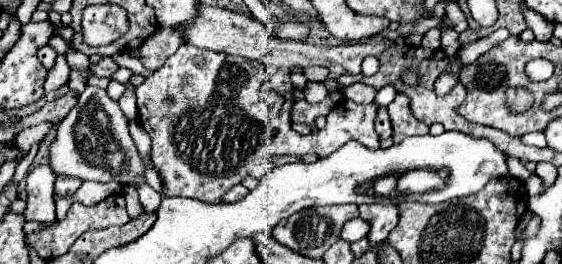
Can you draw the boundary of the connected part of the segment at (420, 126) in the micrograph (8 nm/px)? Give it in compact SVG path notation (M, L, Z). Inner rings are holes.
M397 94L395 100L387 106L389 110L389 118L391 118L391 126L393 126L393 142L401 142L409 136L415 134L429 134L429 126L423 122L417 122L417 118L413 118L411 110L409 110L409 98L405 94Z

